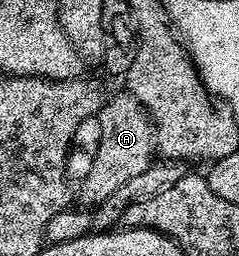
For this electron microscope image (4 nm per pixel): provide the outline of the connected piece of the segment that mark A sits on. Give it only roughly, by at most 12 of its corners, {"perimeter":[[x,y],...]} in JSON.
{"perimeter":[[128,91],[96,114],[102,134],[83,206],[97,207],[156,161],[154,123]]}

